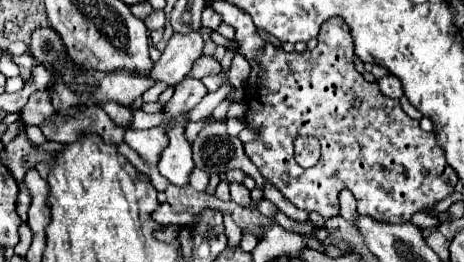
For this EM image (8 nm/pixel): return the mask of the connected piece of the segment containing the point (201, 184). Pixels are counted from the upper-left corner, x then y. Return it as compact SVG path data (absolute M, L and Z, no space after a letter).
M195 168L191 174L189 174L189 184L195 188L195 190L205 190L209 182L209 174L207 172L201 172L199 168Z

